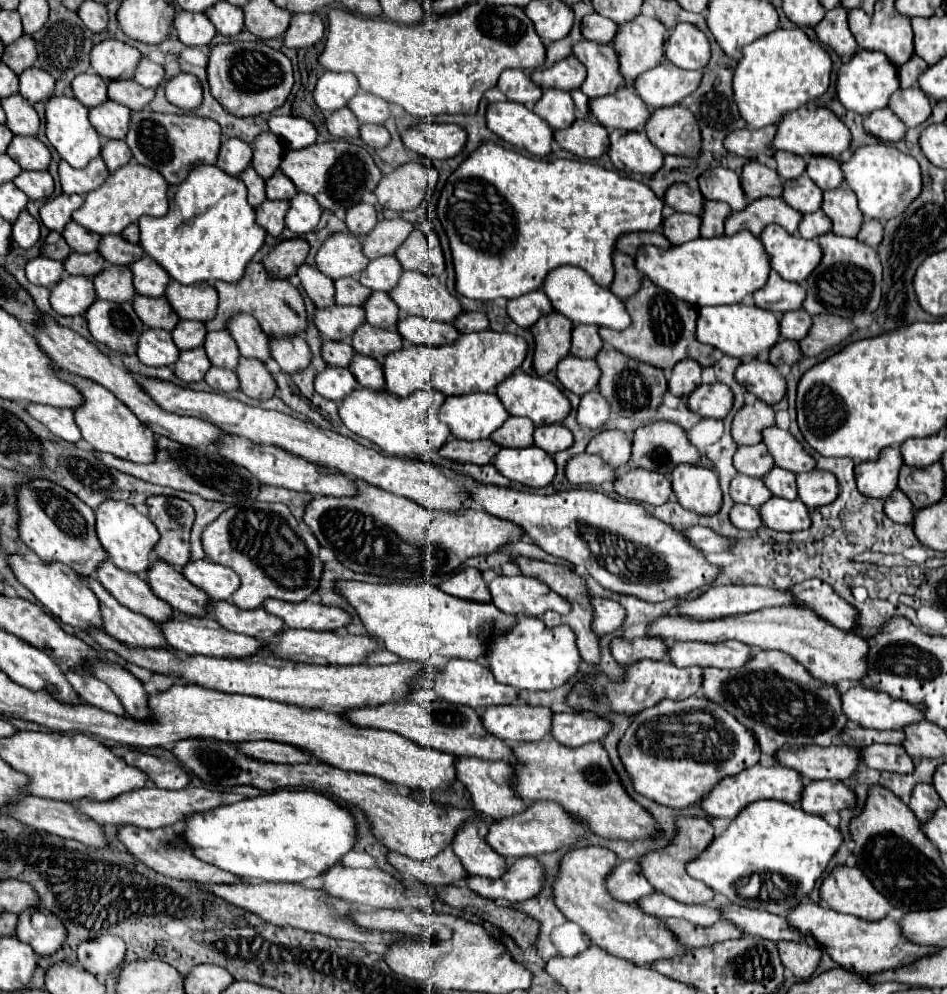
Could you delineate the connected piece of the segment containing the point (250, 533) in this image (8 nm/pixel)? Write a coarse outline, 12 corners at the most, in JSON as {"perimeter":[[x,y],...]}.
{"perimeter":[[283,503],[229,507],[203,531],[241,577],[233,603],[299,603],[319,589],[319,543]]}

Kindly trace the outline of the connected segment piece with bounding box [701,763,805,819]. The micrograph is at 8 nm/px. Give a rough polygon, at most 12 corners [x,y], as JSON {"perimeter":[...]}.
{"perimeter":[[781,765],[723,779],[701,807],[735,819],[749,803],[797,803],[803,779]]}

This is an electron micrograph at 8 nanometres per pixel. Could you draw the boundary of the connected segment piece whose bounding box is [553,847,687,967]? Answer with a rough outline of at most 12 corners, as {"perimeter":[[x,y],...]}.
{"perimeter":[[565,853],[555,903],[593,945],[651,967],[685,955],[661,917],[613,899],[615,853]]}

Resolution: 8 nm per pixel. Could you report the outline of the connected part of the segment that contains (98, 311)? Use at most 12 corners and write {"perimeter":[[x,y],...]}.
{"perimeter":[[95,299],[85,319],[95,341],[127,355],[145,325],[129,301]]}

